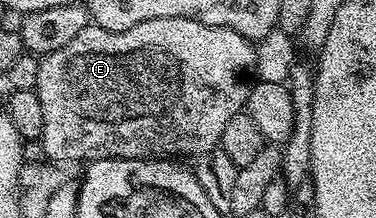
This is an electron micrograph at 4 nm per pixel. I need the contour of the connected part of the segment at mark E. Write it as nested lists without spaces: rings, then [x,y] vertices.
[[[166,17],[165,19],[145,19],[145,23],[137,23],[137,27],[129,27],[129,31],[105,31],[100,25],[91,23],[81,35],[65,43],[58,51],[42,54],[37,71],[35,94],[41,99],[41,112],[45,119],[45,127],[41,142],[45,149],[47,161],[51,163],[64,163],[63,161],[104,161],[120,157],[121,159],[183,159],[179,157],[198,158],[200,153],[207,153],[216,148],[219,143],[221,131],[225,131],[225,123],[233,119],[233,115],[244,112],[247,96],[251,90],[252,82],[247,76],[252,76],[255,67],[256,46],[237,31],[227,27],[213,27],[193,19],[184,17]]]

